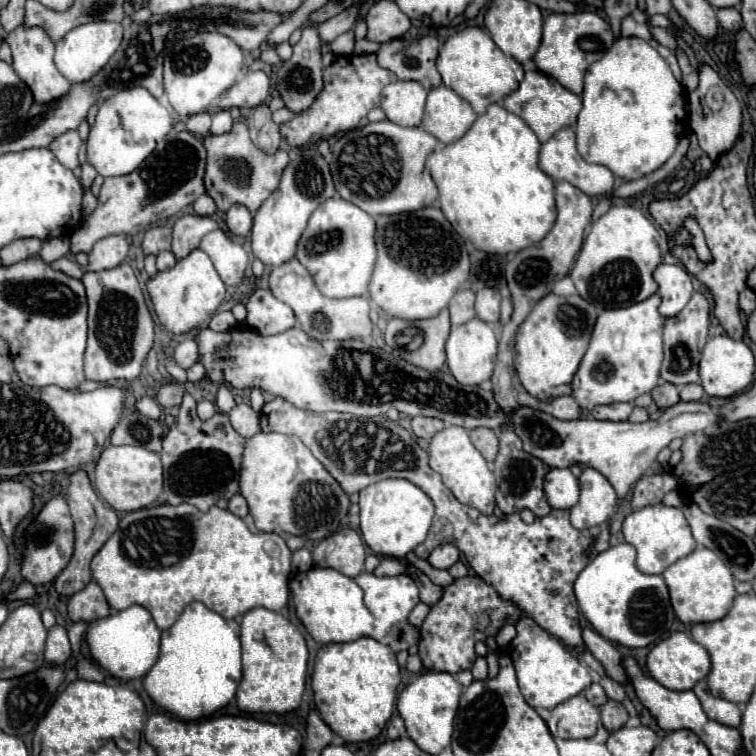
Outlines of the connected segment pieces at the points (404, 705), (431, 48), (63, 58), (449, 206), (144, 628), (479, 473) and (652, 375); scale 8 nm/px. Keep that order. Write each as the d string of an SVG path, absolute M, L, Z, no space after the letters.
M439 671L421 673L417 681L413 681L401 691L397 699L397 709L401 719L405 721L405 729L409 737L417 743L417 747L421 747L421 751L439 755L445 747L449 747L461 693L463 687L457 683L457 679L451 673L439 673Z
M427 35L419 41L391 41L383 43L377 51L377 61L381 67L391 69L399 79L419 81L427 91L441 85L441 75L435 67L439 55L439 41Z
M93 21L93 23L81 25L81 27L75 27L63 39L57 41L55 65L63 73L63 77L69 79L69 83L83 83L87 79L91 79L101 67L105 67L105 63L117 51L121 37L123 37L123 25L121 23Z
M493 103L487 107L485 115L477 117L477 121L459 141L449 143L427 157L425 167L429 169L437 187L437 199L429 207L443 211L445 219L463 237L465 249L507 255L539 243L549 233L557 217L553 197L555 183L537 165L539 147L541 143L537 135L529 129L529 125L521 117L509 113L505 107L501 107L501 104Z
M131 605L127 609L115 611L107 617L95 619L87 627L87 643L93 661L113 677L137 679L143 677L159 657L159 637L161 631L153 623L149 611L141 605Z
M445 427L439 431L431 443L429 443L429 465L433 471L437 471L445 483L445 487L451 489L451 493L465 505L471 505L479 509L485 515L493 513L495 507L495 475L493 475L493 463L487 463L483 455L473 447L469 439L469 431L463 427Z
M655 293L641 303L609 309L597 317L589 349L571 381L573 397L581 409L591 411L597 405L635 401L659 383L663 361L663 317L657 311L659 303L661 297Z

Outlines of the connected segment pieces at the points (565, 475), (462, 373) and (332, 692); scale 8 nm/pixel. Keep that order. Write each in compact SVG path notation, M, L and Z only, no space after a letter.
M549 469L543 489L553 509L571 509L579 499L579 481L569 469Z
M475 317L471 321L459 325L457 329L451 331L445 349L447 349L449 371L459 383L479 385L479 383L491 379L491 373L495 367L495 355L497 355L497 337L489 323Z
M361 637L351 643L323 645L315 655L311 689L321 719L346 743L375 739L393 715L397 687L401 683L400 667L391 647Z

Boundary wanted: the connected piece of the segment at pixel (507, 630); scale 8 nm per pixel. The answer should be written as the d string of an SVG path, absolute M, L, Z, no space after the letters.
M506 624L504 627L501 628L498 635L496 636L496 641L500 647L503 647L515 638L516 629L514 625Z

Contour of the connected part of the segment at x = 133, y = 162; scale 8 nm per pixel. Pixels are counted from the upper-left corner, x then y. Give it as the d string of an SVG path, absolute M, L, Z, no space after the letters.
M125 89L99 107L97 119L87 139L89 163L103 177L133 173L153 153L157 141L163 139L171 131L171 127L173 119L167 107L161 105L147 89Z

